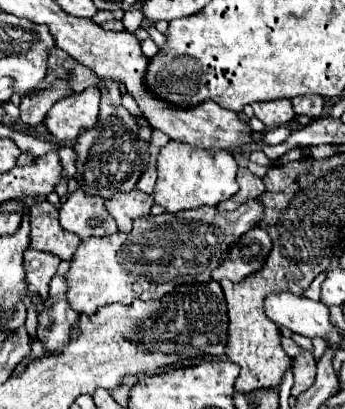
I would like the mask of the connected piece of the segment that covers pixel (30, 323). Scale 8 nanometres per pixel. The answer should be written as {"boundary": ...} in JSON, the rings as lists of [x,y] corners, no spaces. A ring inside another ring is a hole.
{"boundary":[[[28,294],[25,296],[26,297],[22,298],[22,302],[25,304],[27,310],[27,318],[25,321],[25,326],[30,336],[33,336],[32,343],[31,343],[33,344],[35,341],[37,341],[37,339],[34,336],[36,336],[36,328],[38,325],[38,320],[37,320],[38,314],[36,313],[38,312],[38,309],[36,306],[33,305],[31,301],[31,297],[27,297],[31,295]]]}

